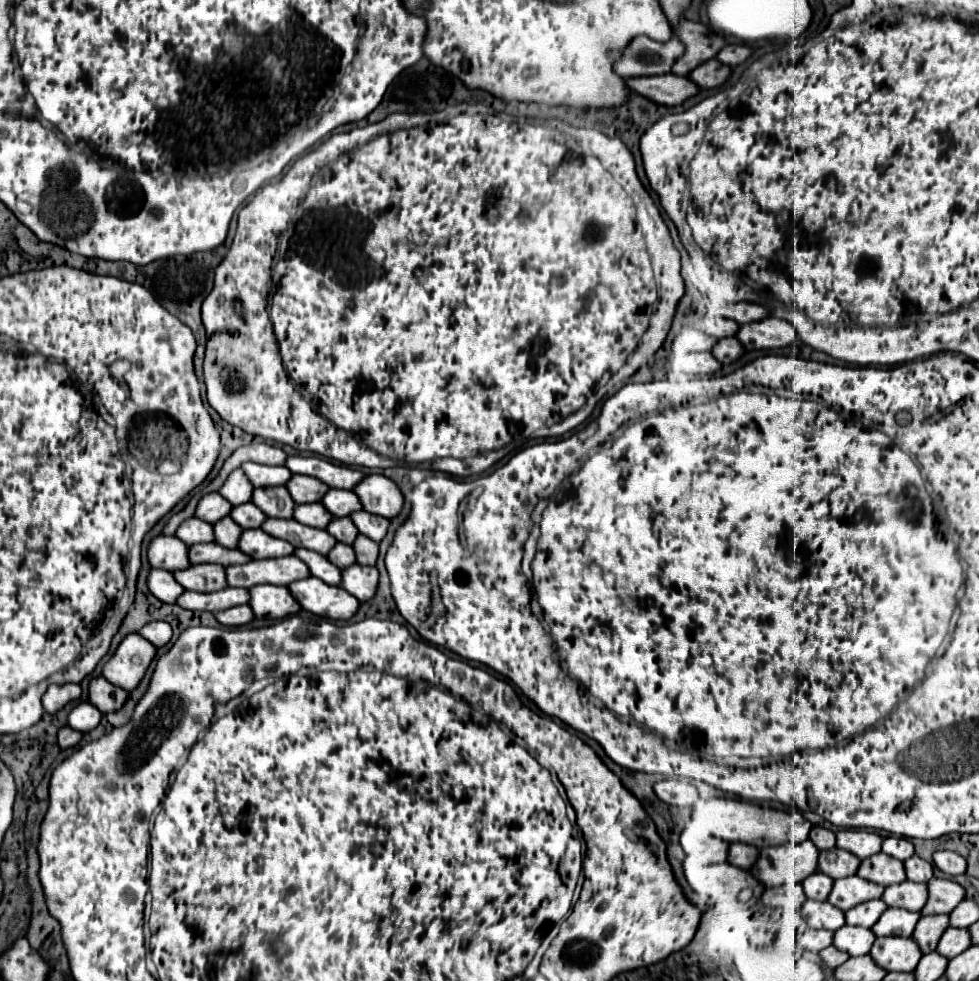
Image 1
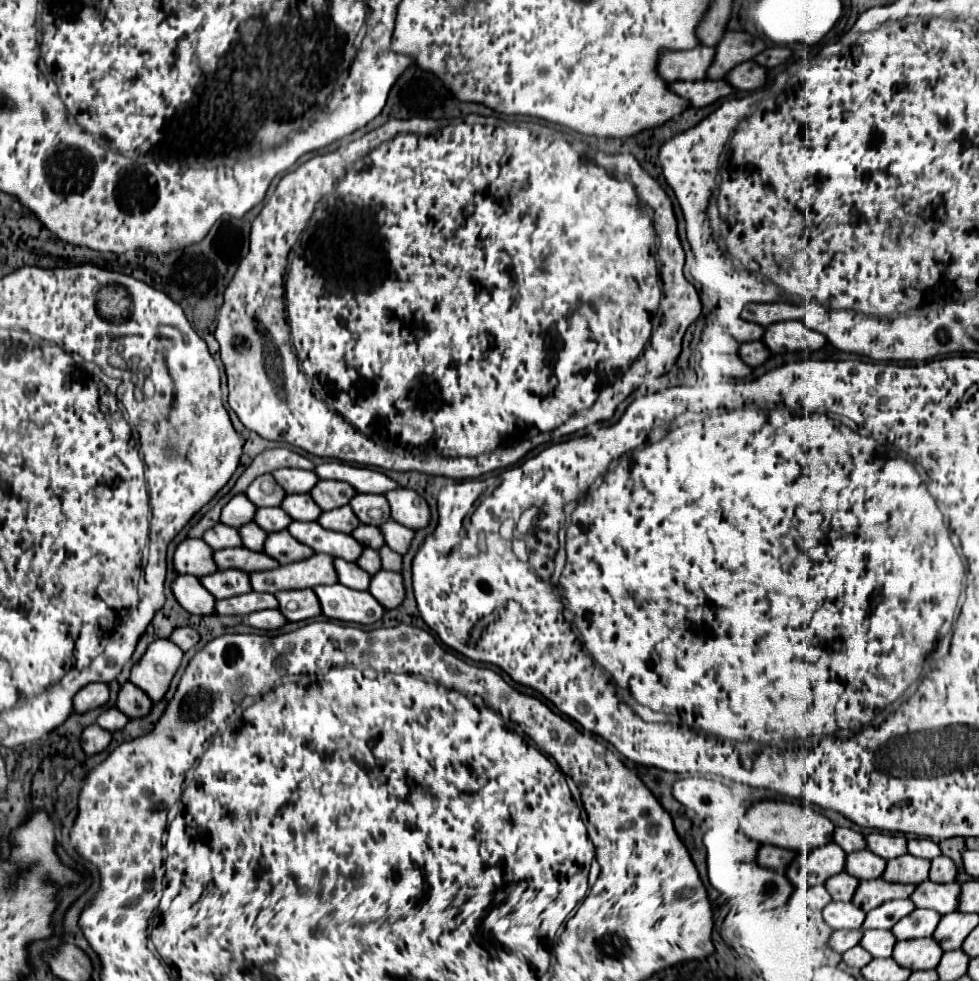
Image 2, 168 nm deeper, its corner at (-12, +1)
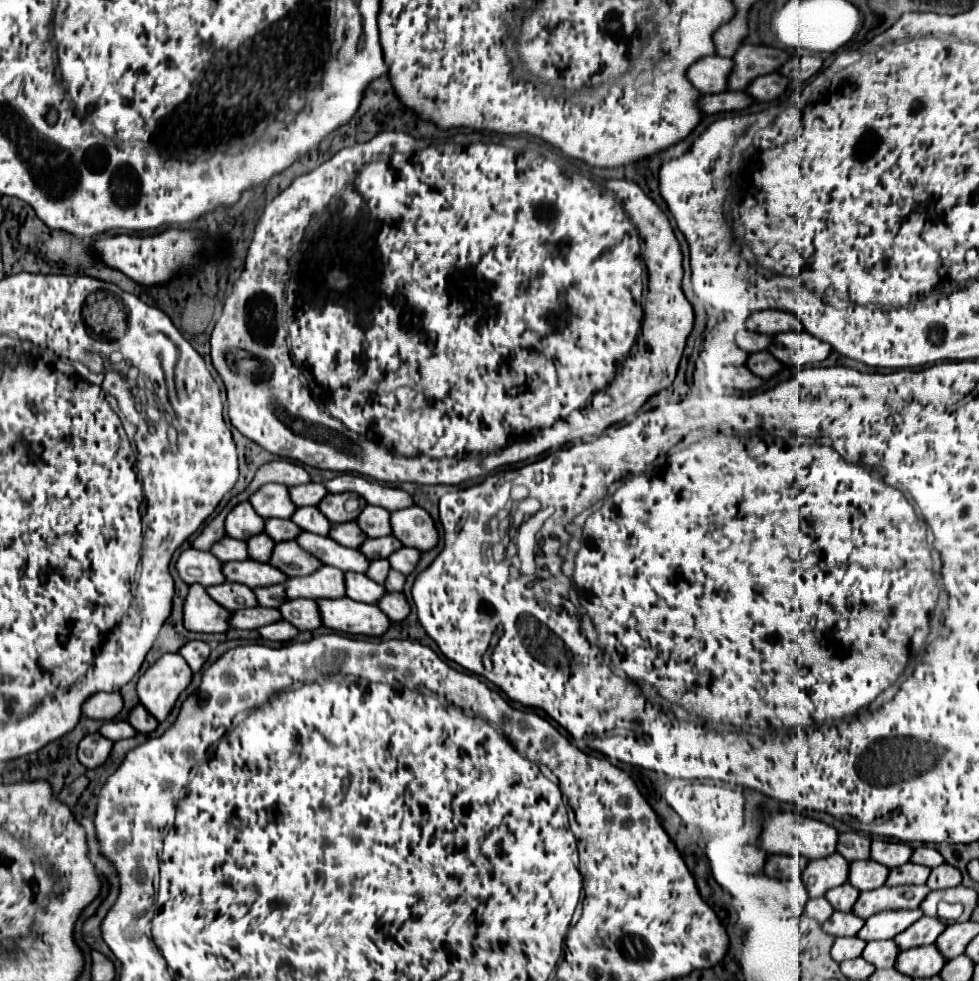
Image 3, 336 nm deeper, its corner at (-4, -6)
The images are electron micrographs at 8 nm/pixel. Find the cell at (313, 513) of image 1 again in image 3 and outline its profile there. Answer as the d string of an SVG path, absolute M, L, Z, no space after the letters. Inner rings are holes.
M352 521L352 523L332 525L330 537L332 537L334 541L338 541L340 545L344 545L344 547L352 547L352 549L358 549L358 547L368 539L368 535L366 535L354 521Z

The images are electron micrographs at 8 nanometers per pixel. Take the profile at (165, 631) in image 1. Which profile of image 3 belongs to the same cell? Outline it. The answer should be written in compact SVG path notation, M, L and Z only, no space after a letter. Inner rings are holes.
M190 641L180 649L180 655L186 659L190 669L194 673L198 673L210 657L210 645L204 641Z

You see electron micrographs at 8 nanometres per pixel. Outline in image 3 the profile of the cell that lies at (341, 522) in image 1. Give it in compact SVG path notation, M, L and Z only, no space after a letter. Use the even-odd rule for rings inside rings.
M380 537L380 539L368 539L364 541L364 545L360 547L360 551L368 557L368 559L386 559L390 557L396 549L402 549L402 543L394 537Z

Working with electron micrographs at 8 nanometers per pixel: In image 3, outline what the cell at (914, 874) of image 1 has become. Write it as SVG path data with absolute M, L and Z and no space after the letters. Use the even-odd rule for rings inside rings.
M944 863L944 865L932 869L926 885L930 889L950 889L950 887L958 887L960 881L962 881L962 873L956 867Z

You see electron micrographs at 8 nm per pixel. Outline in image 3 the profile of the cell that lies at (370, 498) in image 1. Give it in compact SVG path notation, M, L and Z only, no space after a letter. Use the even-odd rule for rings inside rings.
M414 505L392 513L392 533L406 547L430 551L438 545L438 529L426 509Z

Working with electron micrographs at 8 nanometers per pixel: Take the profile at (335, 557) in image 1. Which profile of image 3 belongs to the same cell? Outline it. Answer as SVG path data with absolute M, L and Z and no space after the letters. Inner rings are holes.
M376 559L370 563L370 569L368 569L368 577L376 583L384 583L386 577L388 577L388 571L390 571L390 563L388 559Z

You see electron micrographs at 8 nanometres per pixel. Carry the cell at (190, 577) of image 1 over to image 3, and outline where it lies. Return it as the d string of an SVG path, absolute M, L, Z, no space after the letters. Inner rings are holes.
M222 583L222 585L212 585L206 589L208 595L220 603L222 607L226 607L228 611L232 609L244 609L244 607L252 607L252 605L258 605L256 601L256 595L252 593L250 587L246 585L240 585L240 583Z

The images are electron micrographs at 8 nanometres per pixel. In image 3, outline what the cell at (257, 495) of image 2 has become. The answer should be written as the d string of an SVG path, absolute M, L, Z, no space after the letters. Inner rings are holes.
M268 483L268 485L260 487L250 497L250 503L252 503L254 511L264 519L270 519L270 517L290 519L292 511L296 509L296 505L292 505L292 499L288 497L288 489L278 483Z

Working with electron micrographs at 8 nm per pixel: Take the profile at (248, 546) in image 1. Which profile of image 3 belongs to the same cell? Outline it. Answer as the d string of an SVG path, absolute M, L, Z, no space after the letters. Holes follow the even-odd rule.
M282 541L274 547L270 563L284 571L288 577L302 577L314 573L324 563L318 561L314 555L304 551L296 541Z

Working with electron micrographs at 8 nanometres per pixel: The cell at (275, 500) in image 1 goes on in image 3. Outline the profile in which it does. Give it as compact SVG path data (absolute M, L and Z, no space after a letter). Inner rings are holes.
M298 507L292 515L292 521L304 531L316 535L328 535L332 527L332 523L328 523L328 517L324 517L324 513L320 513L318 507Z

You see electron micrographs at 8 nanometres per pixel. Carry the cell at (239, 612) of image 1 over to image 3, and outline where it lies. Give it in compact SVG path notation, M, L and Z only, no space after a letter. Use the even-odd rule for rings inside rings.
M278 621L278 623L266 625L264 629L258 629L258 633L270 641L292 641L298 635L298 629L288 621Z

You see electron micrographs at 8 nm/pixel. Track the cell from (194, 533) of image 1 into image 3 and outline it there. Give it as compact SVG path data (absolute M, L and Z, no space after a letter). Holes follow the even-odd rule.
M224 537L212 547L212 553L224 563L224 561L242 561L248 559L248 545L246 541Z

